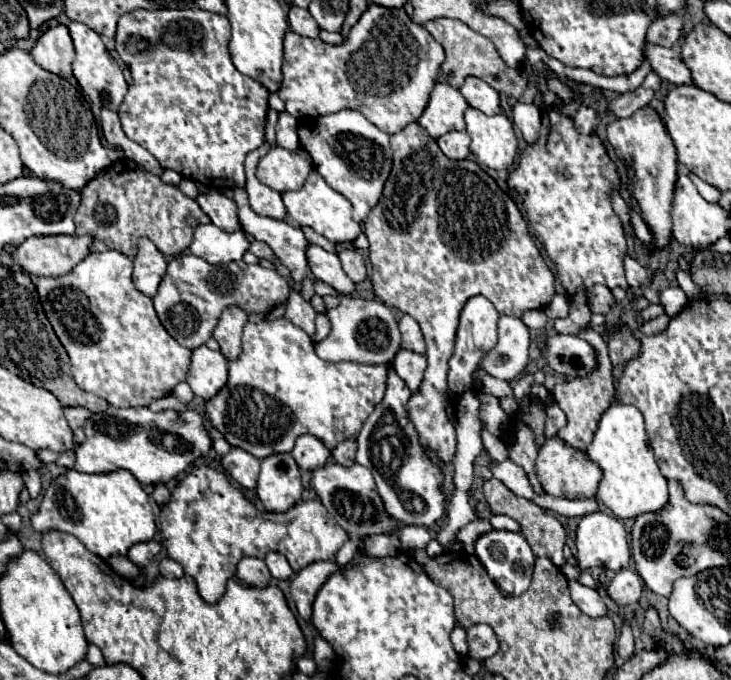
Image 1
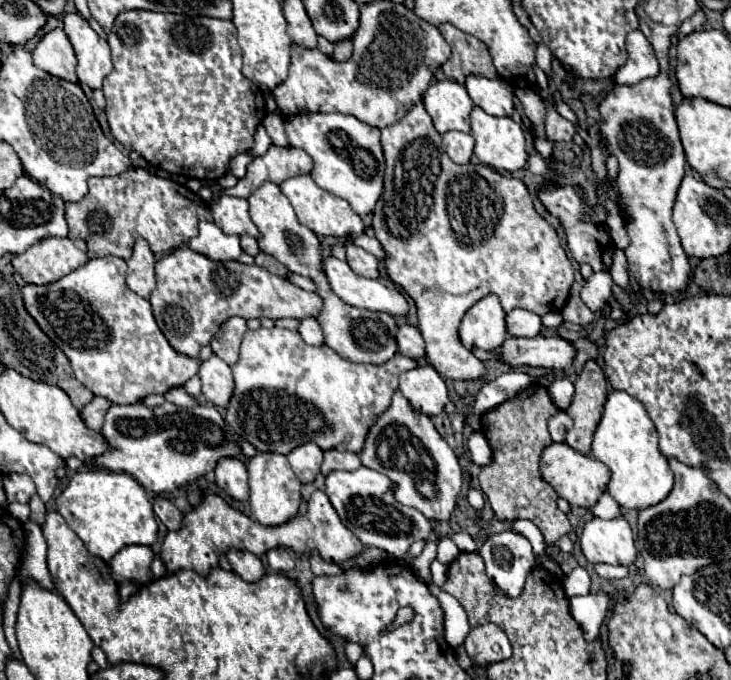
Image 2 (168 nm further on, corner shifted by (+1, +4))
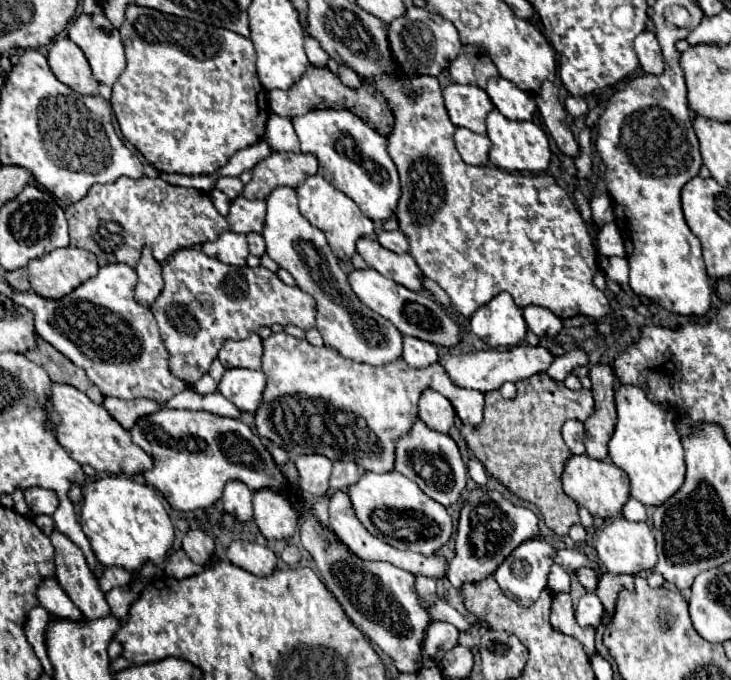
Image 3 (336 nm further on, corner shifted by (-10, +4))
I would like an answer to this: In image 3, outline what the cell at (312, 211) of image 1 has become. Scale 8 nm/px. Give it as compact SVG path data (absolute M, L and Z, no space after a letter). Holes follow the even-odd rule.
M320 175L308 177L296 189L296 193L298 193L300 213L314 227L318 227L326 235L326 239L328 239L328 243L330 243L330 247L332 247L332 251L334 251L334 255L338 259L350 259L352 253L356 251L356 241L360 237L374 237L374 223L368 217L362 215L362 211L358 209L358 205L350 197L346 197L334 185L330 185L328 181L324 181Z

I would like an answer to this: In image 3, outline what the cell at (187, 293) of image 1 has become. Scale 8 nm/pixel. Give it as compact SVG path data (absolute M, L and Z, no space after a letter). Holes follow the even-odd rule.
M200 247L176 251L162 265L164 289L152 311L158 321L164 345L170 353L172 373L194 385L218 355L226 339L244 339L262 325L296 325L312 329L316 323L316 301L298 287L288 287L266 267L232 267L208 257Z

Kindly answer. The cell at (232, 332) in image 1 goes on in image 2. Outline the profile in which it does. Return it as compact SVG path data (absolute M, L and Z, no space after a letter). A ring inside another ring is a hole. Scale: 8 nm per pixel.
M231 317L213 337L213 341L211 341L213 353L217 357L221 357L225 363L235 365L239 359L239 347L241 347L241 339L243 339L245 331L247 331L245 319Z

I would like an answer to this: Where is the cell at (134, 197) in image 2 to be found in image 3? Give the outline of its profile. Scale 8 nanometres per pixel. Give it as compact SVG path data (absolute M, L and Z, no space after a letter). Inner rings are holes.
M146 175L142 179L120 177L108 185L92 185L82 201L66 207L66 217L70 225L70 245L92 251L98 257L98 265L126 263L136 267L144 245L152 249L158 261L164 261L178 249L216 241L216 237L228 229L226 217L216 211L208 193L176 187L160 177L152 179Z

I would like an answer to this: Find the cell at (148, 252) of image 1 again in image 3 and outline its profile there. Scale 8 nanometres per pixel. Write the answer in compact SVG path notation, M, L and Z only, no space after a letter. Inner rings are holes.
M142 247L142 257L136 265L138 283L136 283L136 301L142 305L152 305L160 295L164 281L162 281L162 267L152 257L150 247Z

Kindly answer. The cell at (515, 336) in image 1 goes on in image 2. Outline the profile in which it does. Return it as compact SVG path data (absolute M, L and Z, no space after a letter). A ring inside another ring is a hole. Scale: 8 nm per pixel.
M513 309L507 313L507 331L515 337L535 337L541 331L541 317L527 309Z

